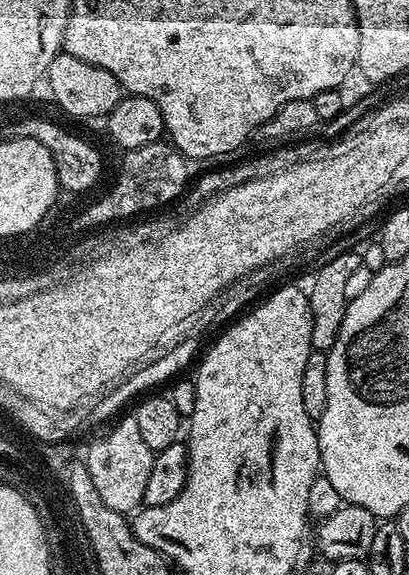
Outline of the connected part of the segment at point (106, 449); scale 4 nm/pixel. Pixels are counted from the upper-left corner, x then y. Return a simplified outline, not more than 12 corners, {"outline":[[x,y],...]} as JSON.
{"outline":[[133,415],[88,447],[105,507],[143,505],[155,453]]}

